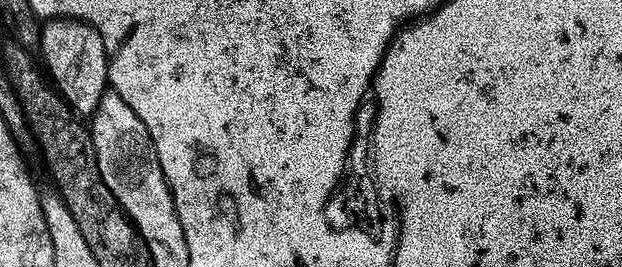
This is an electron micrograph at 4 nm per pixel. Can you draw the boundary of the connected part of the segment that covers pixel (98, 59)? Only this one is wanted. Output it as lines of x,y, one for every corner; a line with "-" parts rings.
57,16
42,25
37,52
41,60
43,55
42,63
50,83
67,105
80,117
90,117
97,110
102,96
109,91
109,54
101,34
85,20

